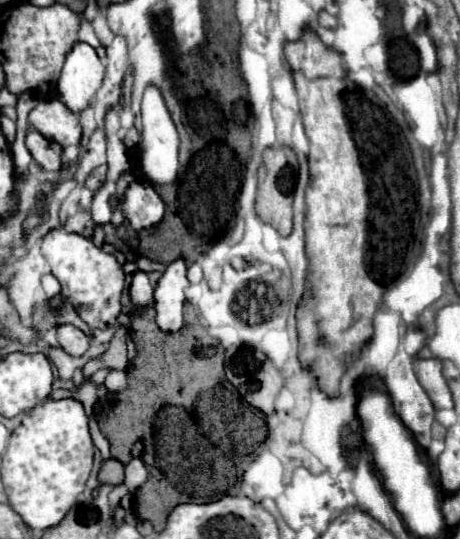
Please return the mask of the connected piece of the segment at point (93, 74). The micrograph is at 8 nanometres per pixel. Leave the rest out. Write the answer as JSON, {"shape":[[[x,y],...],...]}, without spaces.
{"shape":[[[75,42],[65,58],[61,78],[57,82],[59,100],[71,112],[79,114],[93,102],[103,76],[105,66],[99,60],[95,48],[87,42]]]}

